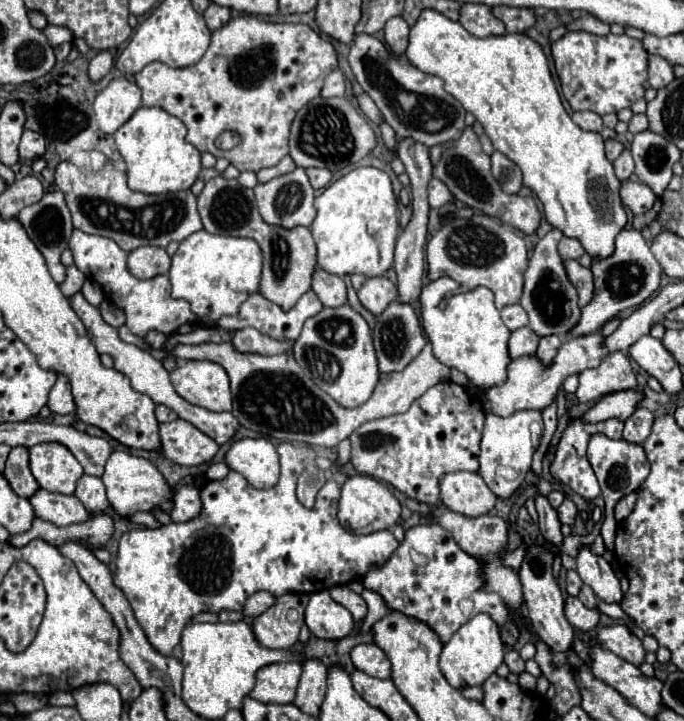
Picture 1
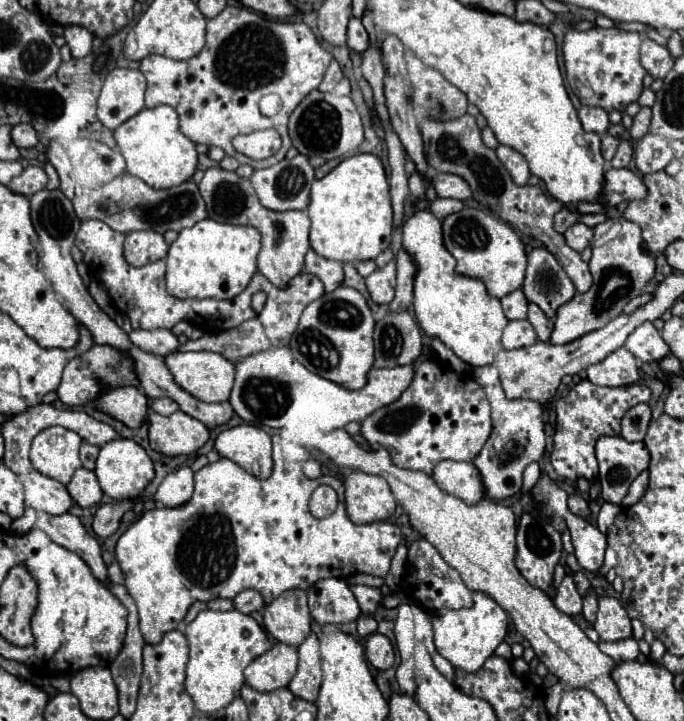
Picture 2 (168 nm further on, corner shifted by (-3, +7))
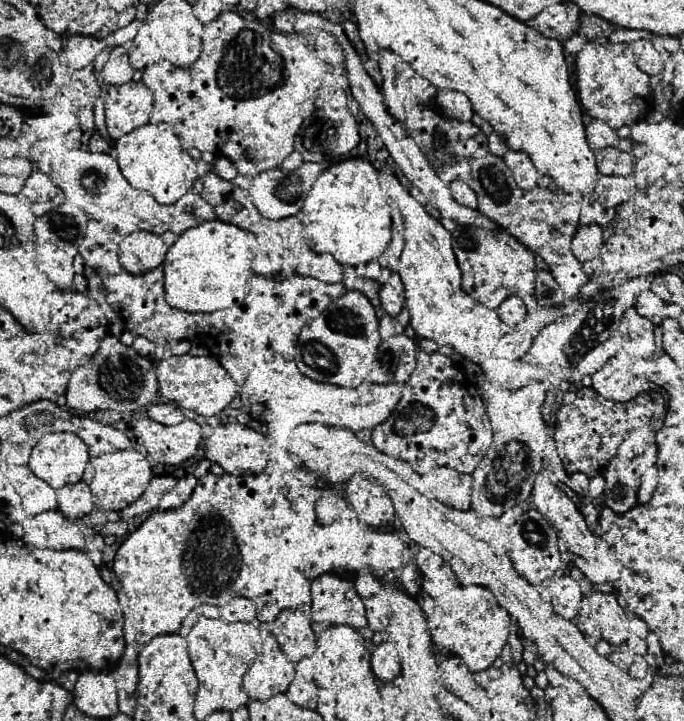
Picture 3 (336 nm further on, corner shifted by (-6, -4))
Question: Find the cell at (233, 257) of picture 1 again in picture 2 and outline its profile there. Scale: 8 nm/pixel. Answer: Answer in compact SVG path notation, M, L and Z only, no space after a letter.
M204 218L192 228L184 228L170 244L166 256L166 290L176 298L230 300L248 286L256 270L258 250L260 234L256 228L222 224L212 218Z

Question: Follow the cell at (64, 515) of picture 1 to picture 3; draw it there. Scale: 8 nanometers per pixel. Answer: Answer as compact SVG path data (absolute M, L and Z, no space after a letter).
M15 467L7 473L11 473L11 485L23 499L23 509L25 509L27 517L59 509L57 491L43 479L35 477L29 471L29 467Z

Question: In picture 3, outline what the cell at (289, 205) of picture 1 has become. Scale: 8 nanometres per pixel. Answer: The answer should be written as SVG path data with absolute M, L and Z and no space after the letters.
M303 163L297 171L273 169L273 171L259 173L255 179L251 179L251 187L247 191L249 191L253 205L259 209L259 213L265 219L279 221L279 219L285 219L285 217L291 217L291 215L301 215L303 203L305 203L307 195L311 193L315 179L319 179L319 175L321 175L321 169L319 169L317 163Z

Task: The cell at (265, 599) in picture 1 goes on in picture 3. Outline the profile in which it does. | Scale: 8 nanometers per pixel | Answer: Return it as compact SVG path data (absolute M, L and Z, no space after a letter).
M235 597L231 603L227 603L221 609L221 619L227 621L227 623L233 623L233 621L247 621L247 623L251 623L251 621L257 619L257 607L247 597Z

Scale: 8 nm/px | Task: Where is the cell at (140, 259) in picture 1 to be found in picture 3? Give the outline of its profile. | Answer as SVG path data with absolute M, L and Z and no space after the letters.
M135 231L121 241L119 261L133 275L145 275L155 267L161 267L167 257L167 245L159 235L147 231Z

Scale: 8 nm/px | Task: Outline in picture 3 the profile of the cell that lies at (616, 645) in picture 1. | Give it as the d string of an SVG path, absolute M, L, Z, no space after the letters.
M593 593L589 597L591 617L603 631L603 639L609 645L623 645L629 637L627 615L623 607L617 603L615 593Z

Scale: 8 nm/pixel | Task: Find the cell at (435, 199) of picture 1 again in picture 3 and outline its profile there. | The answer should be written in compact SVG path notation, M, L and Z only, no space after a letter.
M453 181L449 185L449 191L451 191L453 199L459 201L461 205L465 205L469 209L477 209L477 195L475 195L475 191L471 191L471 187L467 187L467 183Z

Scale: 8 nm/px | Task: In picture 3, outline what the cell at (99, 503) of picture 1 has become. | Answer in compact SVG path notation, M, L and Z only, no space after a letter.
M85 481L61 487L57 495L59 495L59 511L69 519L83 519L95 507L91 487Z

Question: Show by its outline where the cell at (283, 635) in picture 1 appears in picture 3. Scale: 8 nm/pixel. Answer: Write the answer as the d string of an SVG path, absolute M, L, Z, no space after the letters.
M285 609L277 615L277 619L271 625L273 635L279 641L289 663L297 663L315 651L315 635L303 611Z

